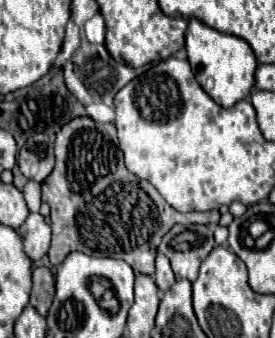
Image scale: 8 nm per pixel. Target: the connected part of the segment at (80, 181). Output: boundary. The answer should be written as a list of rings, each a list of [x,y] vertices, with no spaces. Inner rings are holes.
[[[74,118],[62,126],[56,134],[56,166],[50,176],[42,182],[42,202],[50,206],[50,222],[52,222],[52,244],[48,250],[50,264],[58,266],[70,252],[78,250],[88,256],[98,258],[120,258],[128,262],[140,274],[154,274],[154,258],[156,248],[162,236],[174,224],[218,224],[220,212],[188,212],[182,214],[168,206],[168,202],[158,194],[158,190],[146,182],[130,174],[124,166],[124,156],[118,146],[114,124],[100,124],[92,118]]]

